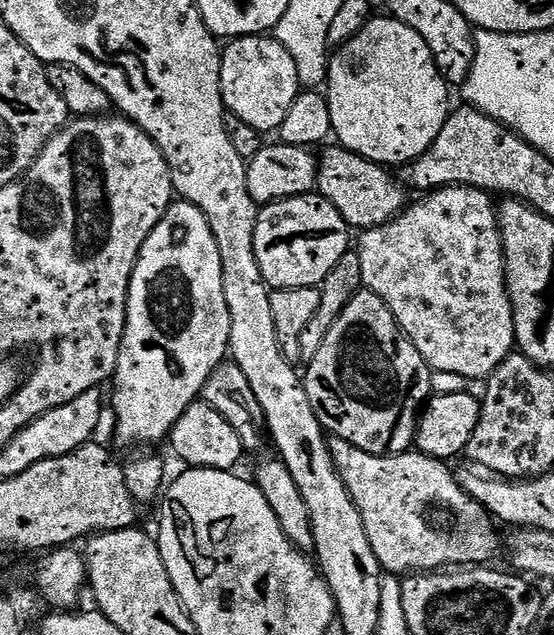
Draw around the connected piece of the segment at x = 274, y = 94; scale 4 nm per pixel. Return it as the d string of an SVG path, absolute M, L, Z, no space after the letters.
M268 34L242 36L229 44L232 45L223 49L220 58L220 89L225 109L262 134L275 133L302 91L298 66L294 66L290 50Z

